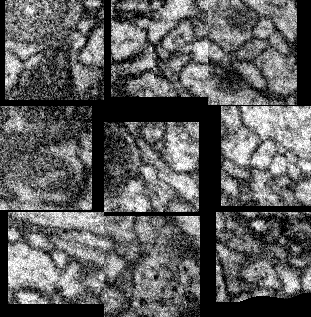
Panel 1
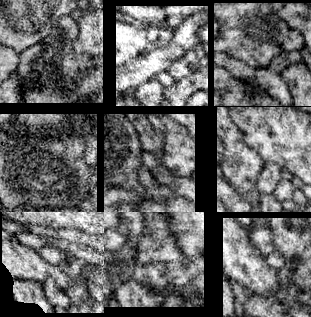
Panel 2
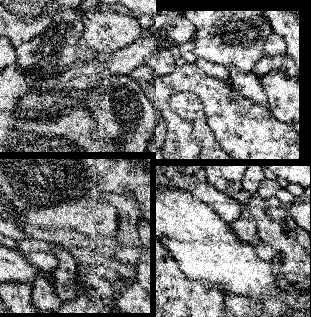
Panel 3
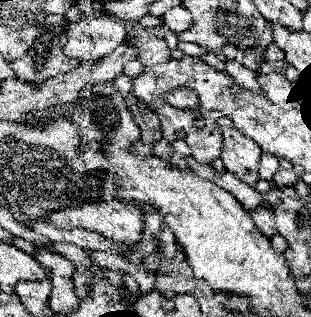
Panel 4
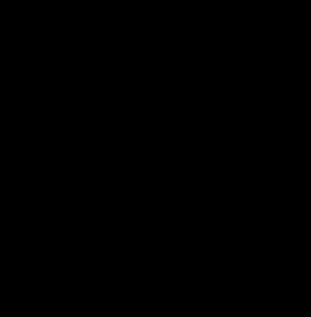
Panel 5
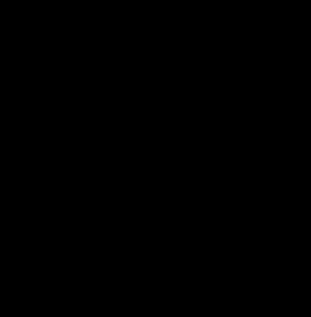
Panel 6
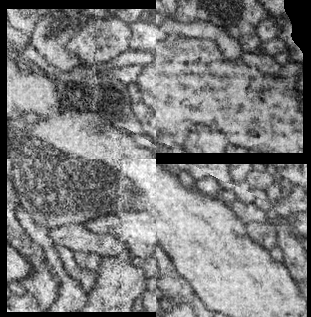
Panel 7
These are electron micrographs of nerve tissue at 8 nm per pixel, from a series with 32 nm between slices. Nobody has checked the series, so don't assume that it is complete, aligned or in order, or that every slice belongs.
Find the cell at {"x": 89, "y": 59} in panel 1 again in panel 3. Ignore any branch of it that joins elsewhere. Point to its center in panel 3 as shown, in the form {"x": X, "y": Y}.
{"x": 108, "y": 32}

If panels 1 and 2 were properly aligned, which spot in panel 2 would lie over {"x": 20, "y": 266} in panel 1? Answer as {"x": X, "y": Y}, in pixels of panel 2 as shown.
{"x": 12, "y": 261}

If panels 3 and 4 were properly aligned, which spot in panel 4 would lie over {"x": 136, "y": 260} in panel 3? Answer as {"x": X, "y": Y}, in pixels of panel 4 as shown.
{"x": 153, "y": 265}

